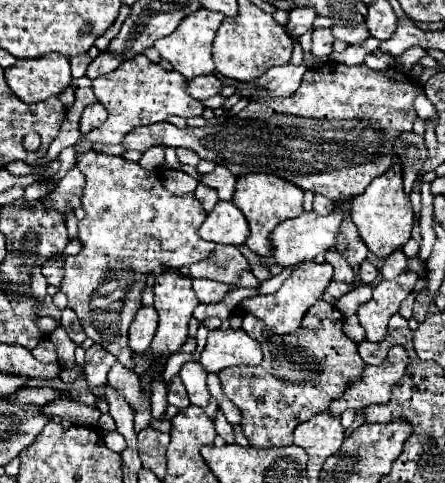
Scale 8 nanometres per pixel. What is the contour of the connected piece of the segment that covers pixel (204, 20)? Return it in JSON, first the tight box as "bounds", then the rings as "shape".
{"bounds":[154,8,226,80],"shape":[[[200,8],[200,10],[192,12],[192,16],[186,16],[186,20],[178,24],[176,32],[172,32],[166,38],[156,40],[154,48],[160,52],[162,60],[168,60],[174,66],[174,70],[180,72],[186,80],[192,80],[194,76],[208,76],[208,74],[212,74],[216,70],[214,62],[212,62],[210,48],[212,48],[212,40],[216,36],[216,30],[218,30],[218,26],[220,26],[220,22],[224,18],[226,16],[220,14],[220,12]]]}

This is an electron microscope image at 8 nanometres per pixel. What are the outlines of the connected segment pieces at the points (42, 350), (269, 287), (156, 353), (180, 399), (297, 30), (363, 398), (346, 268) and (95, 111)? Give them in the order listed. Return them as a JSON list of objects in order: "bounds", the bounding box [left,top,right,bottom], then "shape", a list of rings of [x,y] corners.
[{"bounds":[32,338,56,362],"shape":[[[44,338],[44,340],[32,350],[32,354],[34,354],[34,358],[40,360],[40,362],[56,362],[56,346],[54,346],[48,338]]]},{"bounds":[260,268,292,294],"shape":[[[284,268],[278,276],[272,276],[270,280],[262,282],[260,284],[260,294],[272,294],[272,292],[276,292],[282,286],[282,282],[290,276],[290,272],[292,272],[292,268]]]},{"bounds":[150,272,198,362],"shape":[[[162,272],[156,278],[156,284],[154,284],[154,308],[156,308],[158,316],[160,316],[160,322],[158,322],[156,336],[154,336],[152,344],[150,344],[150,350],[152,350],[150,360],[152,362],[158,362],[164,352],[180,352],[180,348],[184,346],[184,342],[188,338],[188,320],[192,318],[192,312],[194,312],[196,306],[198,306],[198,298],[196,298],[196,294],[192,290],[192,280],[190,278],[182,278],[176,272]]]},{"bounds":[168,376,190,410],"shape":[[[180,376],[172,378],[172,382],[168,384],[168,404],[176,406],[178,410],[184,410],[190,406],[190,400],[188,400],[188,394],[186,394],[186,388],[184,388]]]},{"bounds":[284,8,316,36],"shape":[[[294,8],[288,12],[288,22],[284,30],[288,36],[302,36],[312,28],[312,22],[316,18],[316,12],[312,8]]]},{"bounds":[328,346,408,416],"shape":[[[392,346],[386,360],[378,366],[368,366],[362,380],[348,386],[344,396],[328,408],[330,414],[340,416],[346,408],[366,408],[370,404],[386,404],[392,388],[400,382],[408,368],[408,352],[404,346]]]},{"bounds":[326,252,354,284],"shape":[[[328,252],[326,254],[326,262],[330,262],[334,266],[334,280],[336,282],[344,282],[344,284],[352,284],[354,282],[352,266],[338,252]]]},{"bounds":[80,102,106,134],"shape":[[[100,102],[88,106],[84,112],[82,112],[82,118],[80,118],[80,132],[82,134],[90,134],[94,128],[98,128],[100,124],[104,124],[106,120],[106,112],[102,108]]]}]

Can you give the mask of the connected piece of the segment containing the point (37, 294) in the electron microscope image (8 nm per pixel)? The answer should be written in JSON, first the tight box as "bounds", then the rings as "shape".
{"bounds":[30,266,48,304],"shape":[[[38,266],[32,270],[32,284],[30,284],[30,288],[32,288],[32,296],[42,304],[42,302],[44,302],[44,298],[46,298],[48,282],[44,280],[44,276],[42,276],[42,272],[40,272],[40,268],[38,268]]]}

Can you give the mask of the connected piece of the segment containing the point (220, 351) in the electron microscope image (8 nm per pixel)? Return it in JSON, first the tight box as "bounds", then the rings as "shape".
{"bounds":[200,330,262,372],"shape":[[[212,330],[200,354],[206,372],[220,372],[236,364],[260,364],[262,350],[244,330]]]}

